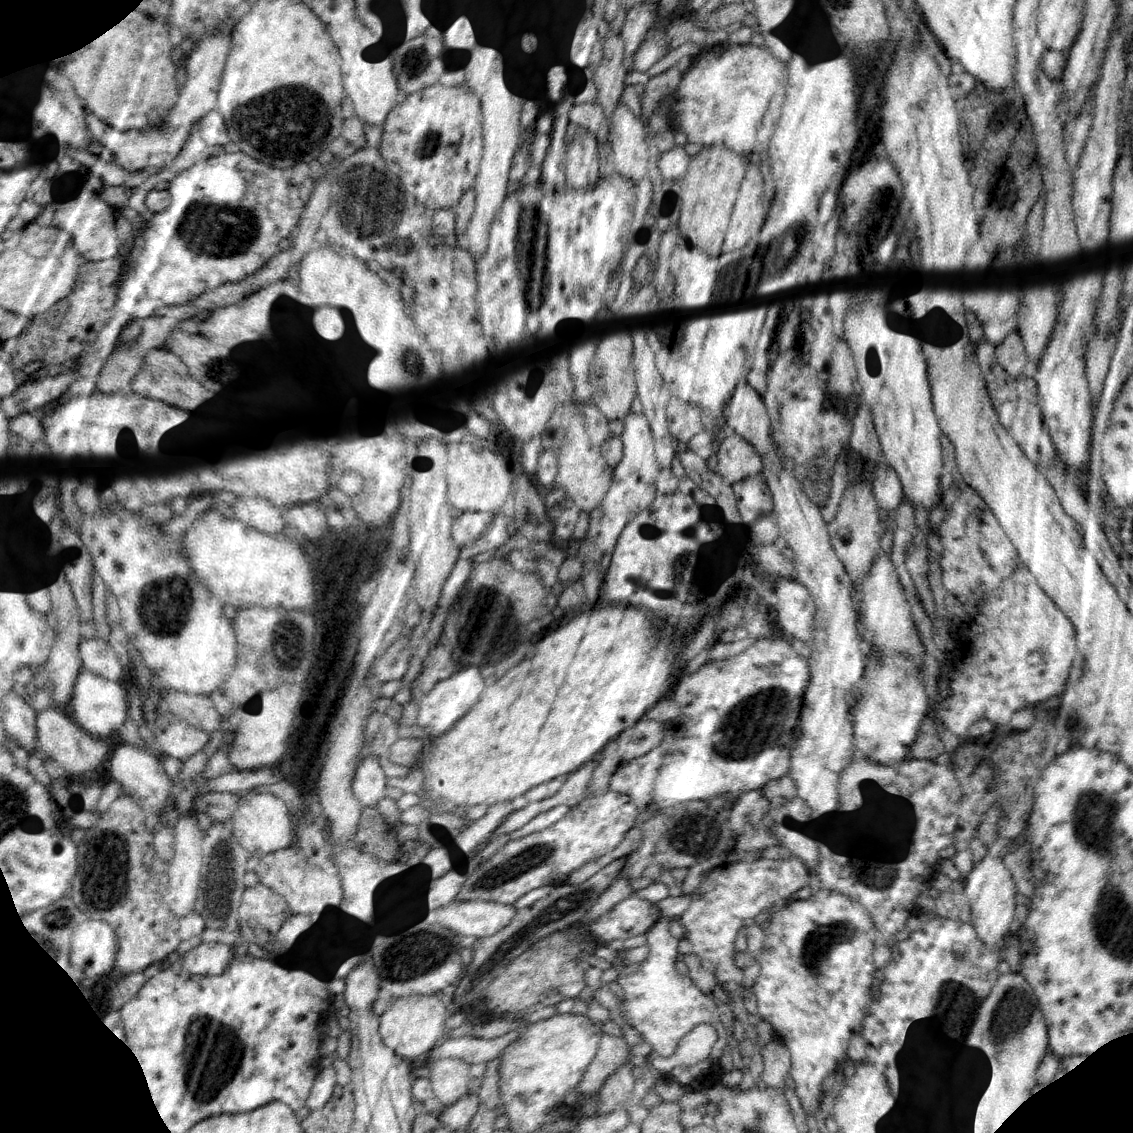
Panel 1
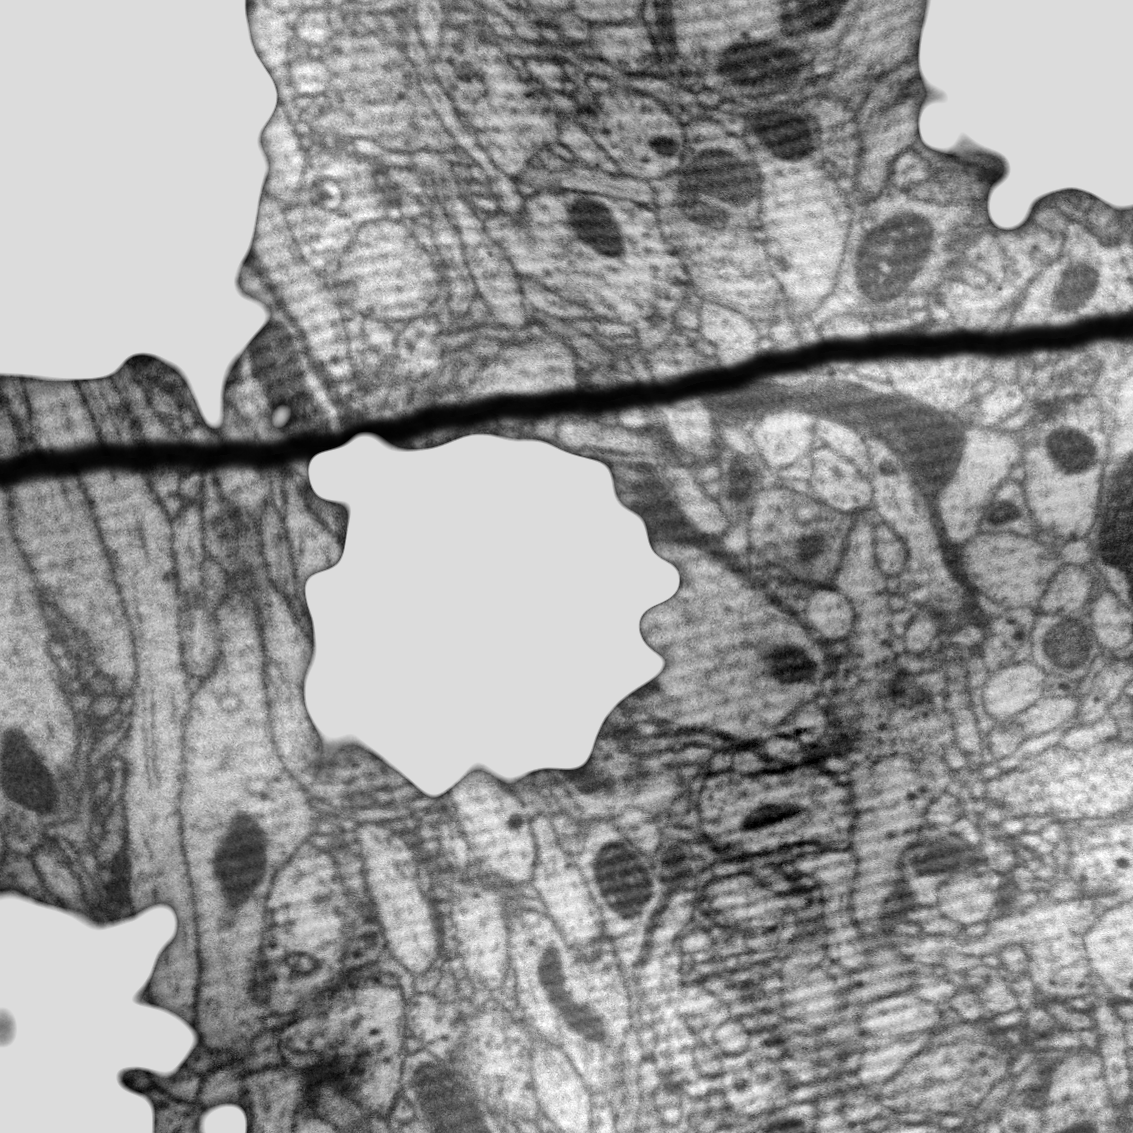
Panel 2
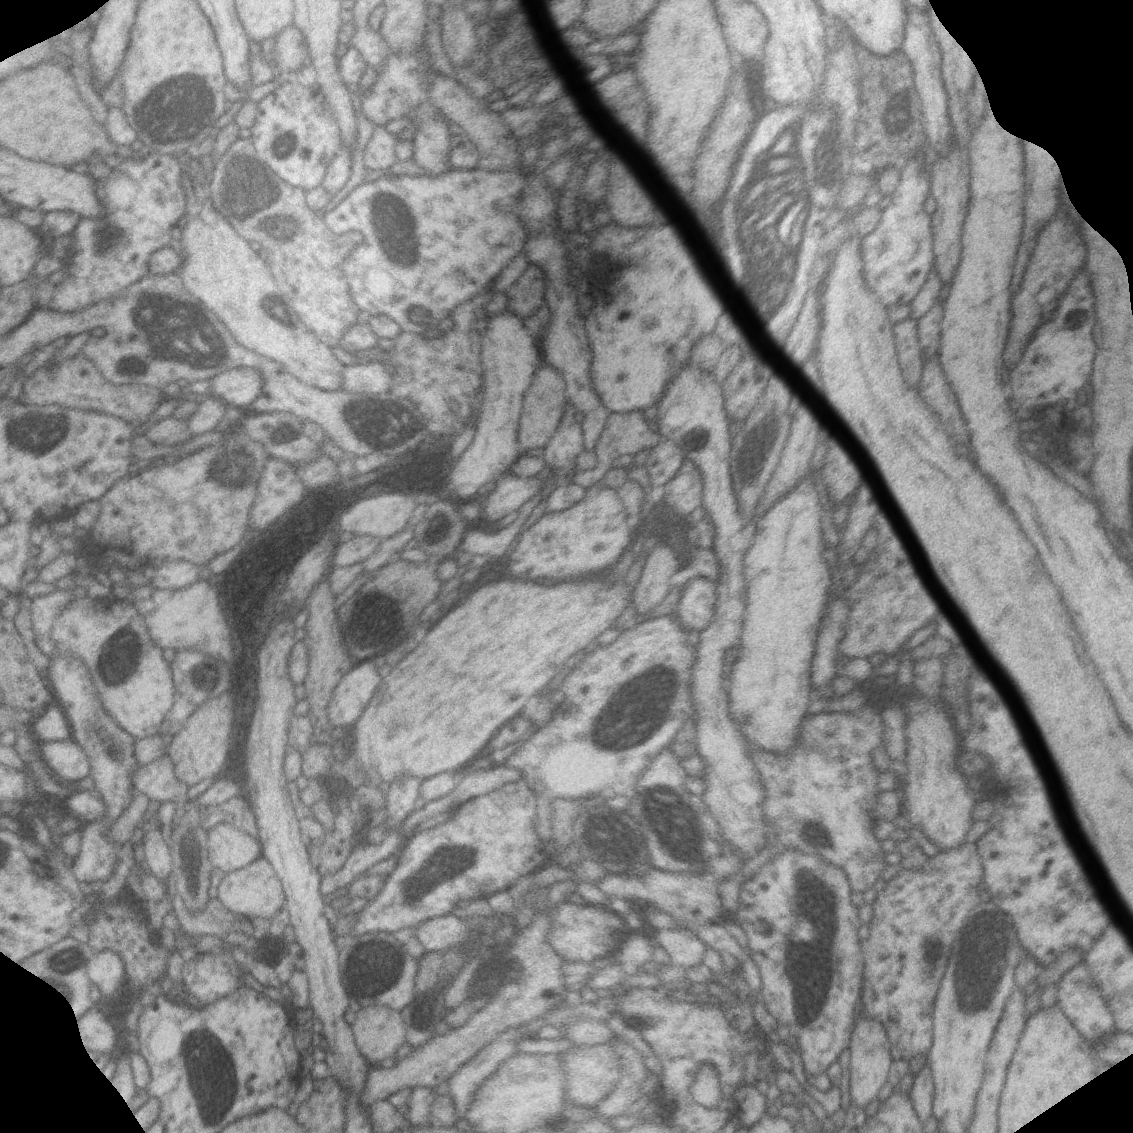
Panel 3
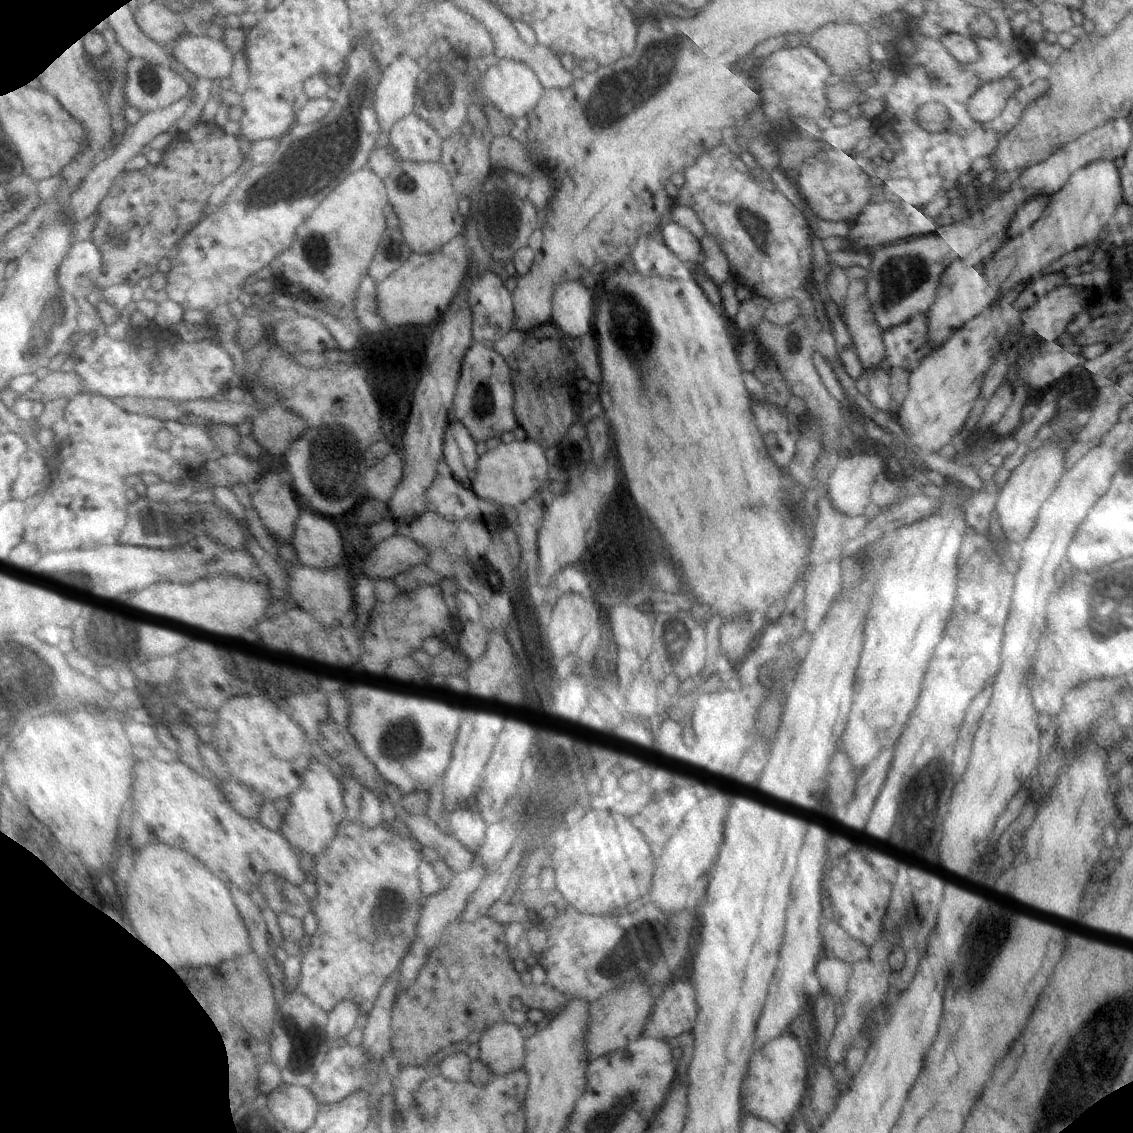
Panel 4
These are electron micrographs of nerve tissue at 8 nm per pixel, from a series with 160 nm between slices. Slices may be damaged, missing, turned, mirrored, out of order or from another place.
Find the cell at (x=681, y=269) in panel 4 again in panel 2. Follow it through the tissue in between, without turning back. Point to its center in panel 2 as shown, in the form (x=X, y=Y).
(x=809, y=724)

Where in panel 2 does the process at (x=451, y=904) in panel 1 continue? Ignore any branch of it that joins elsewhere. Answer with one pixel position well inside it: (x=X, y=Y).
(x=835, y=869)

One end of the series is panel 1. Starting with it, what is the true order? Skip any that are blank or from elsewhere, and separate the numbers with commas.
1, 3, 2, 4

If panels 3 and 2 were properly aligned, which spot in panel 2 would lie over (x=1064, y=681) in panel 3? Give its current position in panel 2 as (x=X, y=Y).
(x=226, y=912)

